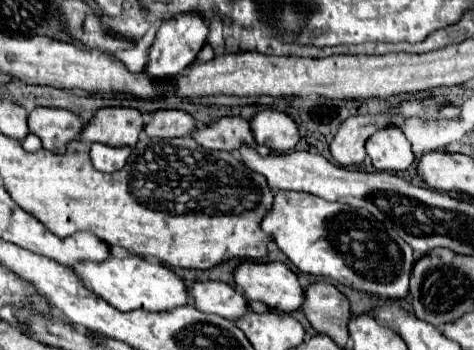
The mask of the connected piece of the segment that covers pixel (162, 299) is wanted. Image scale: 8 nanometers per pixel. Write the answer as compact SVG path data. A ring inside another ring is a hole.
M130 255L126 259L110 257L104 263L78 263L74 271L82 277L84 285L90 287L96 295L106 299L120 311L172 311L182 305L190 305L190 295L186 283L172 273L162 263L148 263L142 257Z

